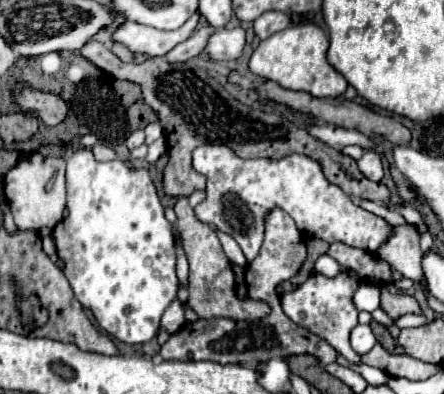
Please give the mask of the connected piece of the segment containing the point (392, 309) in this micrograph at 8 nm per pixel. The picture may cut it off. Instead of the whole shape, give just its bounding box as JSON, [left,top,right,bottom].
[379,285,421,321]

